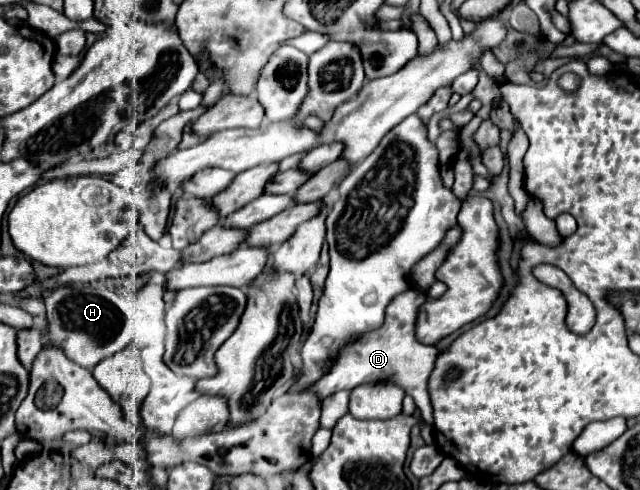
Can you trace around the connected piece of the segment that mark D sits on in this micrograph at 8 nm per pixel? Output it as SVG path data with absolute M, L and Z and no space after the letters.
M409 288L403 294L399 294L399 298L393 298L391 304L387 306L387 316L385 316L383 326L379 330L371 330L363 334L359 342L351 342L351 346L347 346L347 350L343 350L343 354L339 356L339 362L335 362L335 366L331 366L331 370L323 374L323 378L319 378L319 382L315 382L315 386L307 388L305 392L313 392L321 402L339 390L351 390L365 382L393 380L415 400L417 408L421 410L423 420L433 424L431 402L427 394L427 378L437 358L437 348L429 348L417 342L415 332L413 332L415 314L425 300L427 296L419 288Z

